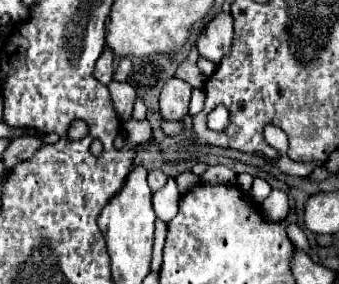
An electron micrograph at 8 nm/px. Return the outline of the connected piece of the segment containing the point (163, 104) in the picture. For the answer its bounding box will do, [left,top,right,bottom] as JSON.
[160,76,192,120]

